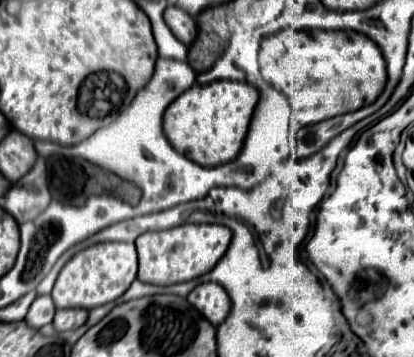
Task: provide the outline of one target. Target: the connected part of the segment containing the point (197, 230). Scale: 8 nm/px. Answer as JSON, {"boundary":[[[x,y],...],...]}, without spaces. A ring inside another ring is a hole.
{"boundary":[[[181,224],[169,230],[145,232],[135,244],[139,252],[139,274],[141,282],[149,284],[177,284],[183,280],[193,280],[209,272],[225,254],[231,242],[231,230],[221,224]]]}

